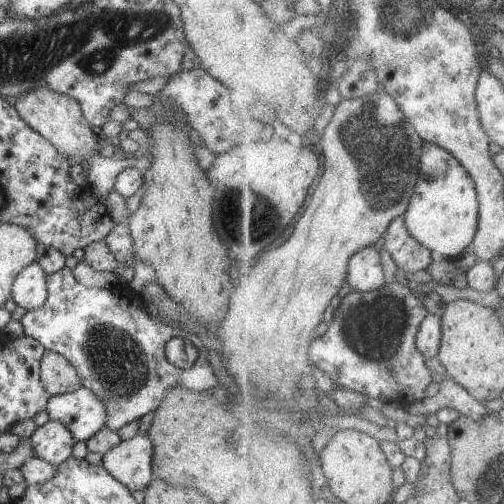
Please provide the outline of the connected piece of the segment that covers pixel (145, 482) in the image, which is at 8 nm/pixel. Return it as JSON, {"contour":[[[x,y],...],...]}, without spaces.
{"contour":[[[148,434],[121,441],[103,455],[102,467],[130,492],[144,491],[151,484],[154,444]]]}

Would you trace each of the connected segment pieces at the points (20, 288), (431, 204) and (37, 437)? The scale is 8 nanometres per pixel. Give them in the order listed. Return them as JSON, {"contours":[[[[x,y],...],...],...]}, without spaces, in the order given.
{"contours":[[[[35,261],[20,270],[11,287],[11,297],[26,311],[36,310],[47,298],[47,275],[44,268]]],[[[427,142],[422,156],[420,182],[405,215],[410,232],[430,250],[444,257],[459,258],[466,254],[478,236],[481,208],[478,182],[470,170],[451,151]]],[[[48,420],[27,440],[32,444],[37,458],[54,465],[60,465],[66,458],[70,458],[77,443],[72,432],[56,420]]]]}

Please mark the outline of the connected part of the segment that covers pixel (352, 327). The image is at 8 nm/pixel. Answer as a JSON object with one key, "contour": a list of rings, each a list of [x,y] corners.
{"contour":[[[392,279],[391,282],[388,283],[388,286],[384,286],[382,289],[369,292],[354,291],[344,297],[343,303],[335,310],[335,317],[330,323],[327,333],[322,337],[317,337],[316,340],[312,342],[311,360],[313,361],[313,364],[318,366],[323,372],[326,372],[334,380],[335,384],[340,386],[340,388],[350,388],[350,390],[356,390],[356,392],[360,392],[362,395],[367,395],[369,398],[379,398],[384,403],[392,403],[409,408],[415,401],[425,401],[427,398],[425,395],[426,390],[428,390],[428,388],[430,388],[430,384],[434,382],[434,376],[432,376],[433,372],[430,370],[430,366],[426,364],[426,356],[419,350],[418,336],[422,328],[422,324],[424,324],[430,312],[427,310],[425,302],[422,302],[422,300],[414,294],[414,290],[412,289],[413,288],[410,284],[408,286],[404,286],[402,282],[397,282]]]}

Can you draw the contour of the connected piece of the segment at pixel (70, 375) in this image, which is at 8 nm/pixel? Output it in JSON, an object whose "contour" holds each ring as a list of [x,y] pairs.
{"contour":[[[45,352],[41,359],[40,375],[50,397],[74,392],[83,386],[74,366],[64,356],[54,352]]]}

